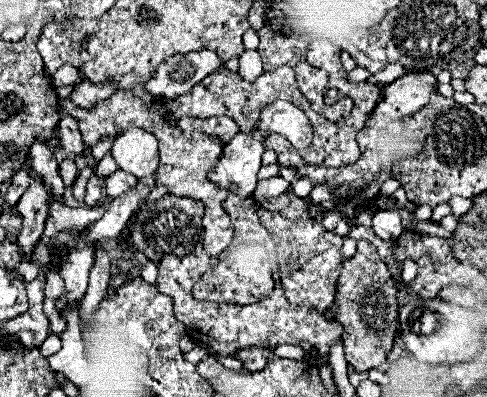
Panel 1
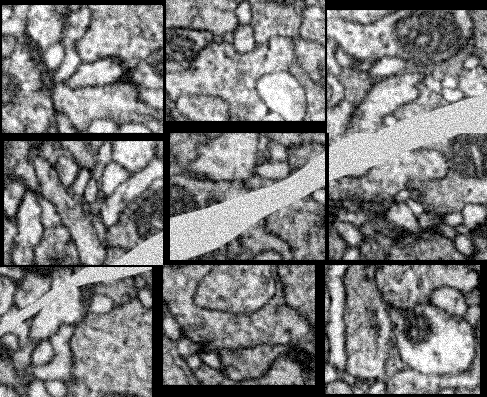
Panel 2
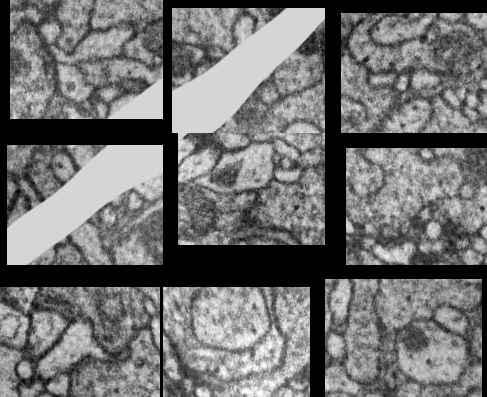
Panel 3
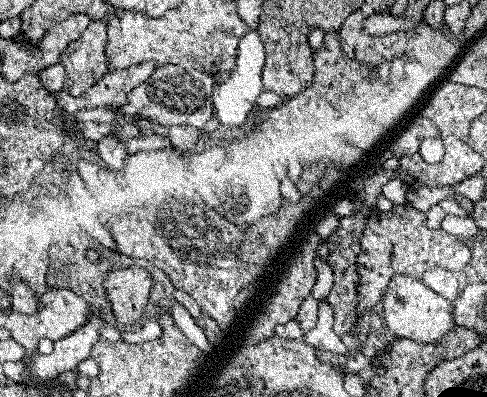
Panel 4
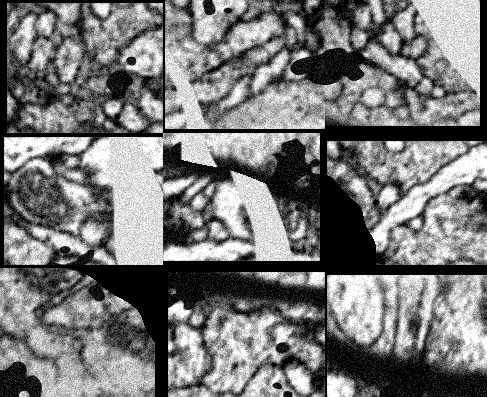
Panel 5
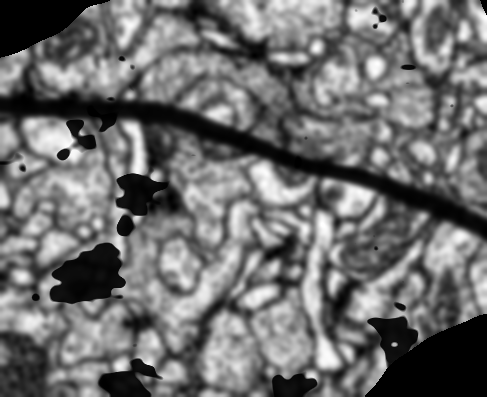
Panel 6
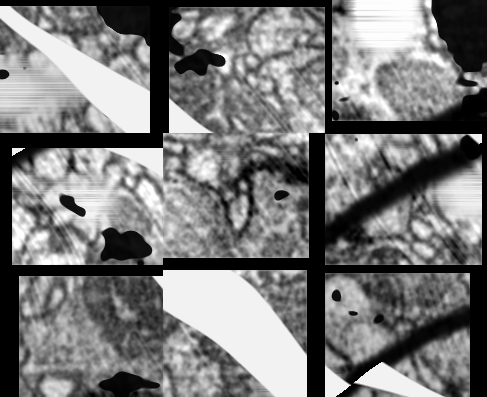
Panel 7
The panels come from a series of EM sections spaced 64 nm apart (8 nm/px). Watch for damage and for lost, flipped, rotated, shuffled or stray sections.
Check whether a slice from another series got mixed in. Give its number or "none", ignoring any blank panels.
7

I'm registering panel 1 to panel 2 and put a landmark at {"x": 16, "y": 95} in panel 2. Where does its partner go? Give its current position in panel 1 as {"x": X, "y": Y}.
{"x": 24, "y": 109}

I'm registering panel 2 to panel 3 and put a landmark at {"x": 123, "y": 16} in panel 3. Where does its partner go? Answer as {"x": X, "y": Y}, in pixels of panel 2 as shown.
{"x": 123, "y": 40}

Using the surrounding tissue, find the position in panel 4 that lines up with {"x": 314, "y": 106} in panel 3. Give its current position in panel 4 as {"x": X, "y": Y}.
{"x": 309, "y": 111}

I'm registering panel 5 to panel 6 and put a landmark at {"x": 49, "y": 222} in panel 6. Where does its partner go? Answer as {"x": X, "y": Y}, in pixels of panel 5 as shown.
{"x": 420, "y": 49}

